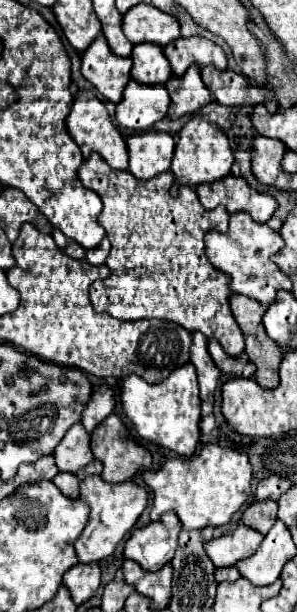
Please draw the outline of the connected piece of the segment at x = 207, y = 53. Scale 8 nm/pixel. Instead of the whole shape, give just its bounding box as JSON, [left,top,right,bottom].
[165,37,227,75]

